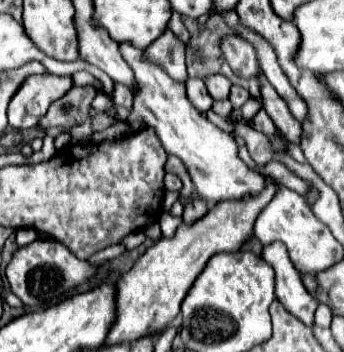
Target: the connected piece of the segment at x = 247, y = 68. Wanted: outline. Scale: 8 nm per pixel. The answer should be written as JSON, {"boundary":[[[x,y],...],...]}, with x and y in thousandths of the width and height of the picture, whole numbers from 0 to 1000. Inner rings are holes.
{"boundary":[[[683,97],[642,102],[642,148],[648,165],[666,176],[672,199],[701,222],[735,222],[753,205],[753,176],[741,136]]]}

